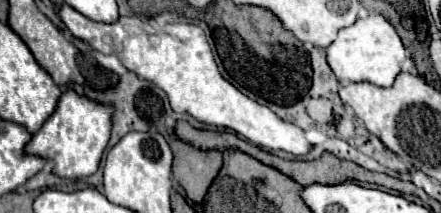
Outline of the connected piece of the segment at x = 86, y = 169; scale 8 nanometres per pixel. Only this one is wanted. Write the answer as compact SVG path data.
M66 91L56 111L46 119L42 129L32 135L24 151L28 155L38 155L52 163L52 173L62 179L80 179L90 177L98 171L102 153L108 145L112 129L112 107L98 105L86 97L76 95L74 91Z

